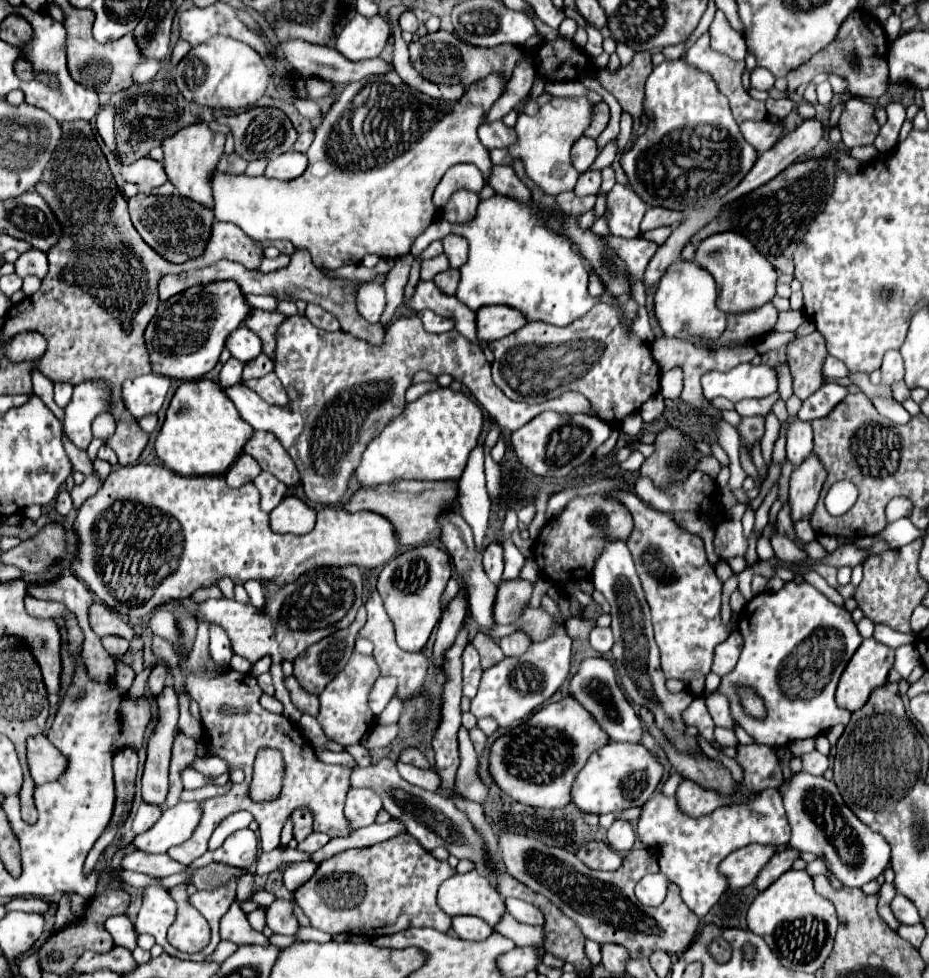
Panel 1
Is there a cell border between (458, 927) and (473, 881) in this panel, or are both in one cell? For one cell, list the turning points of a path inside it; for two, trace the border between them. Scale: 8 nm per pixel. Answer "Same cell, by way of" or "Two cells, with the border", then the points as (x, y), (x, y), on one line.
Two cells, with the border (452, 918), (458, 916), (475, 916), (481, 918), (483, 921), (486, 921), (486, 924), (489, 924), (491, 927), (493, 927)

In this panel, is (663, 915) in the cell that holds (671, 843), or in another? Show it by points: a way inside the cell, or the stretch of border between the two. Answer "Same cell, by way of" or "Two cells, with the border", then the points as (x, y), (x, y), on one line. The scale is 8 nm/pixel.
Two cells, with the border (668, 882), (677, 885), (681, 899), (702, 920)

